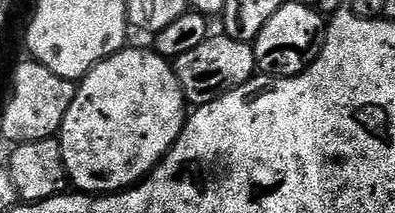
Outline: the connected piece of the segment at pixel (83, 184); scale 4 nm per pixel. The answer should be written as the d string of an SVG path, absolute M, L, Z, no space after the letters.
M125 48L117 54L103 58L89 74L79 79L70 112L66 112L66 120L60 126L58 137L69 183L77 191L97 196L131 190L136 183L144 181L167 156L168 149L184 131L185 121L184 93L169 59L151 48Z

